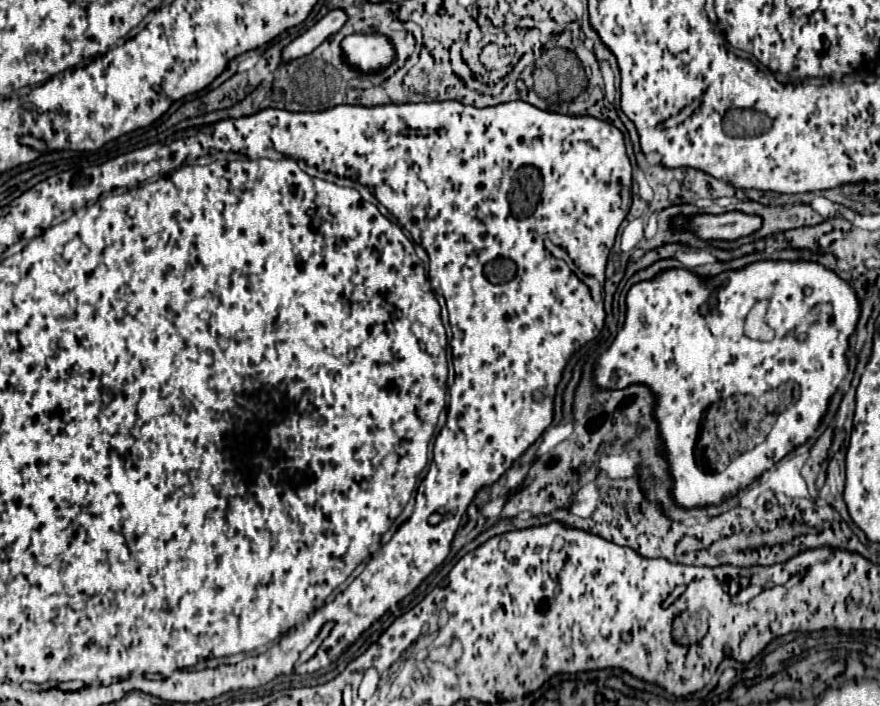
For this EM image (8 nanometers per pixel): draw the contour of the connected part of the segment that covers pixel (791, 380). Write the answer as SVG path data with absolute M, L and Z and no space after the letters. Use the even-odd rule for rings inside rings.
M755 261L743 269L723 271L711 279L703 279L687 269L663 269L649 281L635 283L627 293L627 317L623 329L617 333L615 341L607 351L603 351L593 367L593 385L597 389L613 391L625 389L629 385L647 385L655 397L653 419L659 423L661 453L667 459L669 475L673 479L673 501L683 509L697 509L709 505L721 505L725 499L737 495L743 487L757 481L761 475L773 469L795 447L803 445L819 427L821 419L829 409L831 397L849 373L847 365L847 303L855 305L855 317L851 329L855 331L857 319L861 315L861 303L857 293L847 281L843 281L835 271L819 265L817 261ZM769 299L767 323L775 331L773 341L749 339L743 333L743 323L749 309L761 301ZM775 387L789 387L789 407L787 413L777 417L777 423L769 431L767 439L747 453L733 459L721 473L713 467L705 467L705 453L693 451L697 443L697 431L703 411L717 399L729 395L761 395Z

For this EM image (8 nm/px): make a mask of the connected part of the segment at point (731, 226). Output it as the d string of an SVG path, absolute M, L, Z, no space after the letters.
M731 211L725 215L695 215L689 221L689 227L697 231L701 239L739 239L761 227L759 217L751 217L739 211Z

